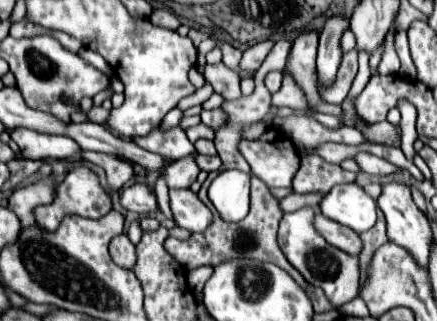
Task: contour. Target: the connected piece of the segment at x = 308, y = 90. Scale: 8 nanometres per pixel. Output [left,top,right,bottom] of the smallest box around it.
[287,30,343,118]

